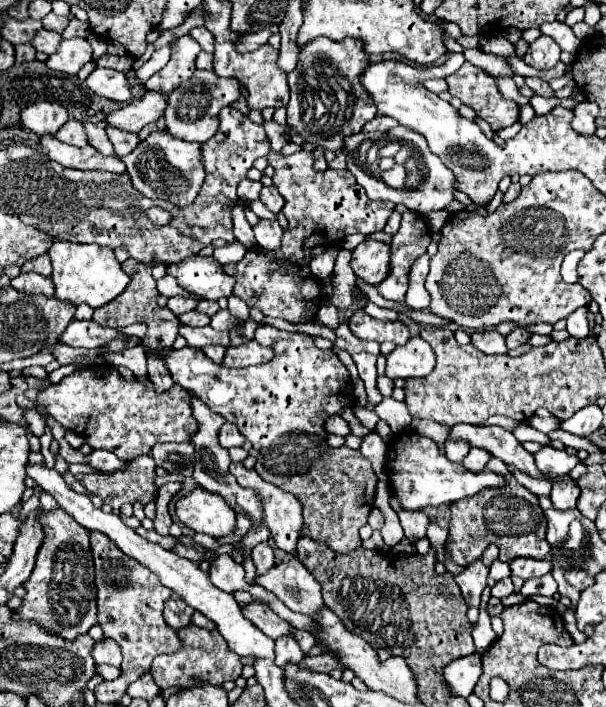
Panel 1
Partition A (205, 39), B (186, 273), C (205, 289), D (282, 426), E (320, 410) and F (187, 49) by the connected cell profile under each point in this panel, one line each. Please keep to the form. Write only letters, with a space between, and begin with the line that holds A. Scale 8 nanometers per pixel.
A
B C
D E
F

